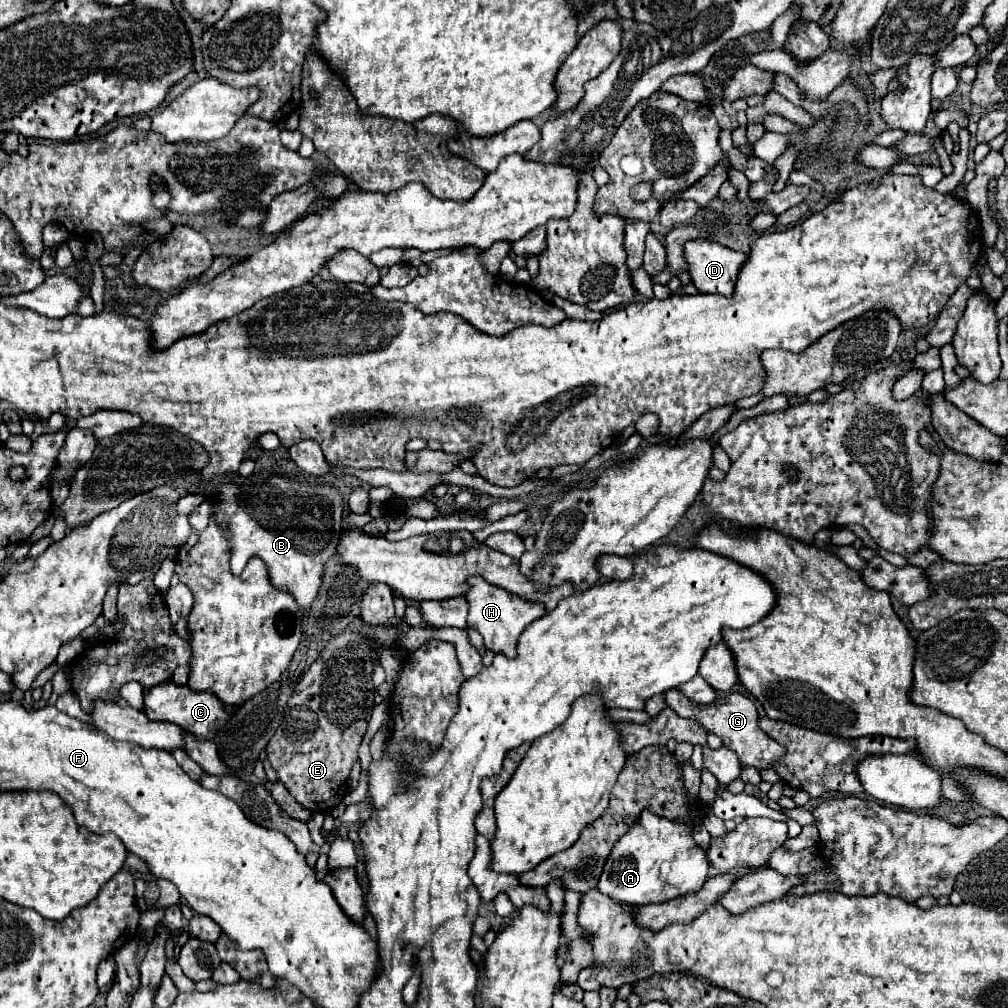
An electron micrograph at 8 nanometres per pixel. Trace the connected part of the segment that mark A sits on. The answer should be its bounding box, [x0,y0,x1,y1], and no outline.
[600,812,708,906]

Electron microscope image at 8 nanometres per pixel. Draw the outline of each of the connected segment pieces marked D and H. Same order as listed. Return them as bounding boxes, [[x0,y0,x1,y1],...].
[[684,240,746,296],[464,580,546,658]]

